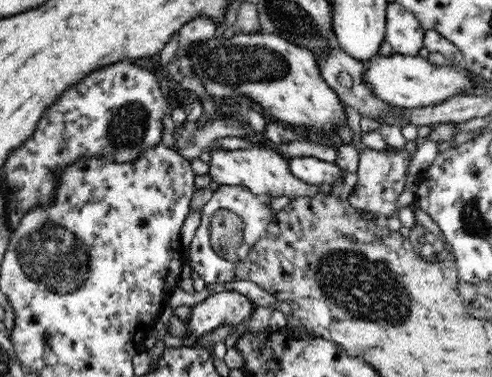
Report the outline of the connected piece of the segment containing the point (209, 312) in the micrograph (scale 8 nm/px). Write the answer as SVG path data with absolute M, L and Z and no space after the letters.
M224 291L210 294L204 301L192 306L190 321L186 323L187 336L212 331L220 325L238 326L256 312L256 304L242 293Z

